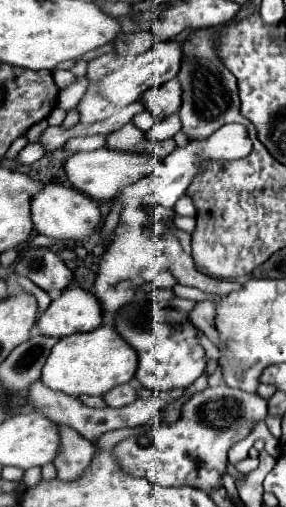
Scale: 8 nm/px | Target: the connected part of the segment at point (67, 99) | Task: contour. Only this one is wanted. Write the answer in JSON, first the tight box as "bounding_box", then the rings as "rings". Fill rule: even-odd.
{"bounding_box":[57,77,89,111],"rings":[[[79,77],[71,87],[63,89],[63,91],[59,93],[57,107],[65,109],[65,111],[75,109],[75,107],[77,107],[77,103],[81,101],[81,97],[83,97],[83,93],[85,93],[85,89],[87,89],[87,85],[89,85],[89,79],[87,79],[87,77]]]}

